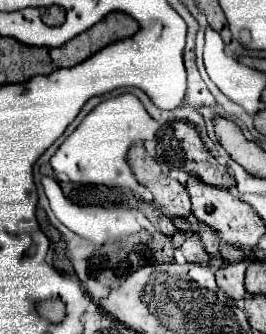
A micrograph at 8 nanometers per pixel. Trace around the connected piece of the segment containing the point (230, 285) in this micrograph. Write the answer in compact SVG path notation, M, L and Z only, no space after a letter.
M244 261L228 263L226 267L216 271L216 283L234 301L244 299L244 295L246 295L246 291L244 291L244 273L246 273L246 263Z

